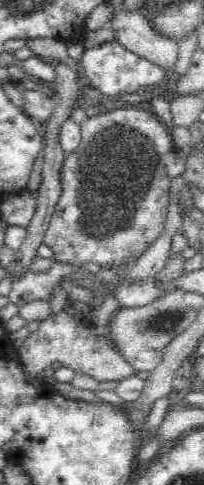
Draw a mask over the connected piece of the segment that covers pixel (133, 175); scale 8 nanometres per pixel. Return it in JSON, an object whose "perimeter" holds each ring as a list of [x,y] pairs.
{"perimeter":[[[142,108],[99,112],[82,121],[82,143],[71,151],[60,169],[62,195],[56,203],[44,245],[54,253],[54,260],[76,264],[98,264],[112,272],[128,256],[140,256],[162,233],[163,213],[168,206],[172,178],[166,172],[166,153],[175,150],[174,136],[160,119],[144,119]]]}

